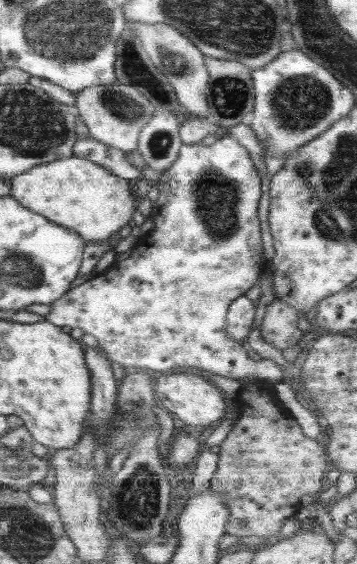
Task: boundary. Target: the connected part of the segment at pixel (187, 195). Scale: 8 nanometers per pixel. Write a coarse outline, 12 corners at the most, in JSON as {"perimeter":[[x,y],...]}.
{"perimeter":[[230,134],[158,172],[153,231],[51,303],[118,369],[281,382],[225,332],[262,274]]}

